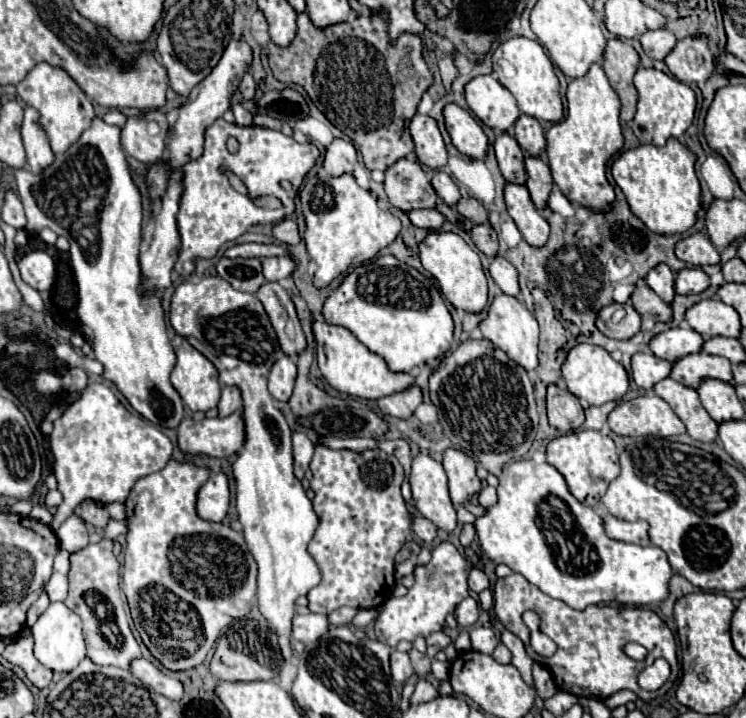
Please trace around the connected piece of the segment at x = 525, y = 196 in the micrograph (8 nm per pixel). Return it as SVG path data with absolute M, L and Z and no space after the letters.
M505 184L505 204L509 216L515 220L525 242L531 246L541 246L549 238L549 224L535 208L529 190L523 184Z

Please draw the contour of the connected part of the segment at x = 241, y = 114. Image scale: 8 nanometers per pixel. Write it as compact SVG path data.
M231 104L231 110L233 110L235 122L239 126L251 126L253 124L253 114L249 110L245 110L241 104Z

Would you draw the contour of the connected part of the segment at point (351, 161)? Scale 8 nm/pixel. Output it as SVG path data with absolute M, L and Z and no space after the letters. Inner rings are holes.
M335 138L327 148L323 156L323 168L331 176L341 176L345 172L353 172L353 166L357 164L357 152L351 142L345 142L341 138Z

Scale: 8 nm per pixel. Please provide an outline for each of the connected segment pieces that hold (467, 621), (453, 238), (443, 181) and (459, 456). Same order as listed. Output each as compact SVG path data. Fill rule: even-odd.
M471 596L465 598L465 600L455 608L453 616L455 616L455 620L459 622L461 628L473 626L473 624L477 622L477 618L479 618L479 604L477 604L477 600L471 598Z
M435 230L429 232L421 244L419 244L419 260L423 268L433 274L433 278L439 282L439 288L443 296L455 306L465 312L481 312L487 304L487 278L481 268L481 260L477 252L455 232L443 232Z
M437 170L437 172L433 174L433 178L431 178L431 186L435 188L437 196L439 196L447 206L455 208L457 200L461 198L461 194L459 194L457 184L453 182L453 178L451 178L445 170Z
M447 448L443 454L443 468L449 478L449 492L455 504L463 504L479 492L481 480L475 474L475 460L457 448Z

